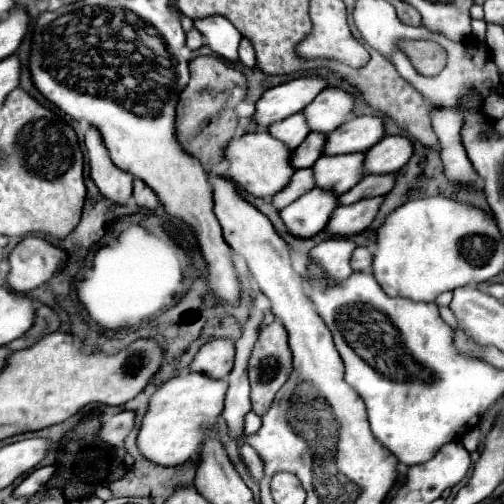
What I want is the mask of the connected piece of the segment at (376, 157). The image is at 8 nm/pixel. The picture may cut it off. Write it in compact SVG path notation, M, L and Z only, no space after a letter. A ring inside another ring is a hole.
M386 135L372 149L366 151L364 175L368 173L396 173L412 155L410 139L402 135Z

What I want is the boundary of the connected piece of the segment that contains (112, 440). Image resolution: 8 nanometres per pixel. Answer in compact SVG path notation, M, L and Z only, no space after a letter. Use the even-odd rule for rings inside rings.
M122 411L122 413L110 417L106 423L102 423L96 437L112 447L122 447L126 435L132 431L132 427L134 427L134 413Z

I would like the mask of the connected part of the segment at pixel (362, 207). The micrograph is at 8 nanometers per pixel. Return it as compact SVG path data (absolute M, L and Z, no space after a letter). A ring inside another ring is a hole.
M374 197L346 207L338 207L336 213L332 213L332 221L328 221L324 231L334 237L350 237L362 233L372 223L382 201L384 197Z

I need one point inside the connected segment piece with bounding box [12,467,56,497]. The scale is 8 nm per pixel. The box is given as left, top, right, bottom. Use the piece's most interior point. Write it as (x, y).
(33, 482)

